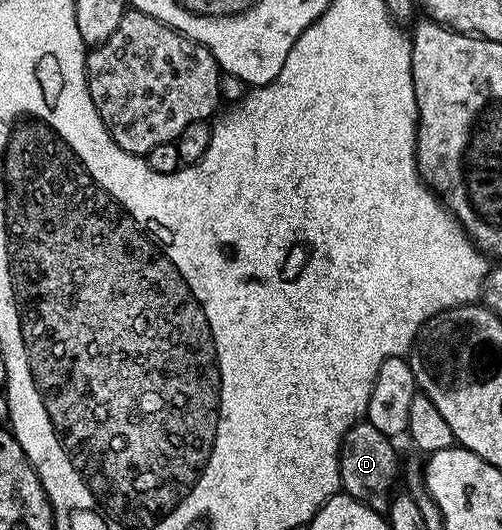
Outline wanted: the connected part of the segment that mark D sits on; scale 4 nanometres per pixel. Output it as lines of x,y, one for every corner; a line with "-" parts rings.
365,419
357,421
344,435
338,466
342,480
341,492
348,497
363,501
369,509
375,509
380,514
385,514
390,508
390,498
395,492
394,480
400,477
400,461
398,453
394,450
395,442
385,437
372,423

